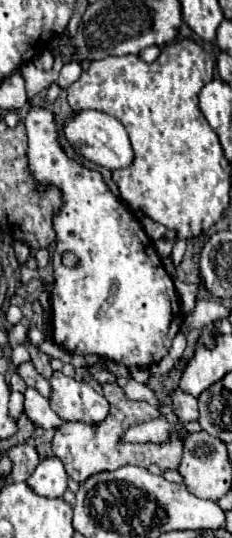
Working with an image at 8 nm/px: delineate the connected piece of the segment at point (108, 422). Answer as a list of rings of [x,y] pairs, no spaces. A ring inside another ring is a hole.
[[[106,382],[102,386],[102,390],[104,390],[106,400],[110,402],[110,414],[106,416],[106,420],[102,420],[98,424],[64,422],[54,432],[52,454],[64,462],[68,476],[72,480],[76,480],[78,484],[82,484],[90,476],[104,472],[104,470],[116,470],[126,464],[148,468],[154,462],[160,466],[162,472],[178,470],[178,464],[182,458],[182,440],[178,440],[178,436],[170,436],[170,440],[166,440],[166,444],[122,444],[122,432],[126,432],[126,428],[154,420],[160,416],[160,412],[154,406],[150,406],[148,402],[128,400],[124,396],[124,390],[116,382]]]

